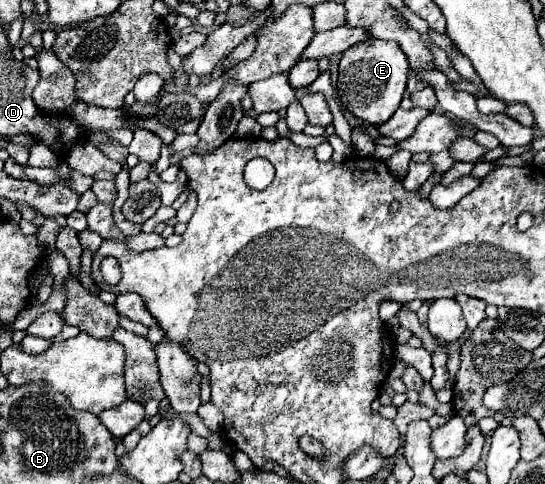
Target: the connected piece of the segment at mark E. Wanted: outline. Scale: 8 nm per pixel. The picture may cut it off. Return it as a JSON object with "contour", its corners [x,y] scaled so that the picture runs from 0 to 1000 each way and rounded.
{"contour":[[[692,79],[670,83],[633,103],[622,128],[622,169],[618,169],[622,207],[662,252],[681,260],[699,260],[732,223],[736,202],[743,194],[747,157],[750,157],[750,132],[732,91]]]}

